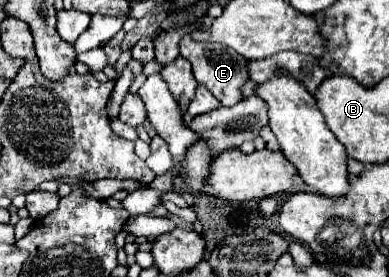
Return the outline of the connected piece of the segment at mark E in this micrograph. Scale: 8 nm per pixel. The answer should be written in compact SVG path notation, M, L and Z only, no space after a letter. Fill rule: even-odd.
M188 34L180 42L180 56L184 56L192 64L192 72L198 84L206 86L222 106L234 106L242 100L242 86L250 80L248 76L248 60L240 56L238 52L232 52L232 48L222 44L210 44L210 42L196 42Z

